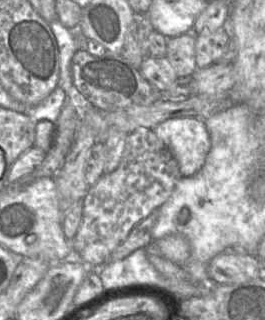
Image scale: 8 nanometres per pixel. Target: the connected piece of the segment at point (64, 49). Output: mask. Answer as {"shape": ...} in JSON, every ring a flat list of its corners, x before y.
{"shape":[[57,18,53,19,49,24,59,48,60,76,58,87,65,91,68,100,72,103,72,98,83,97,73,84,71,71,73,56,79,50,78,40,75,34,66,28]]}

